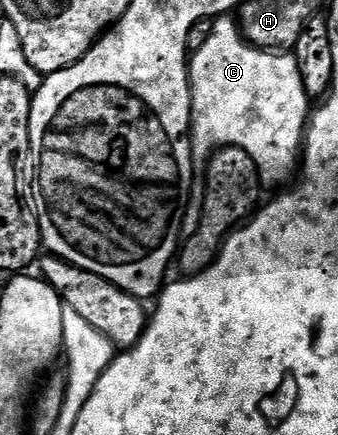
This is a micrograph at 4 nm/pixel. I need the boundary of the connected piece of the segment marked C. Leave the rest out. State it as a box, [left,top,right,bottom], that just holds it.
[189,16,309,186]

